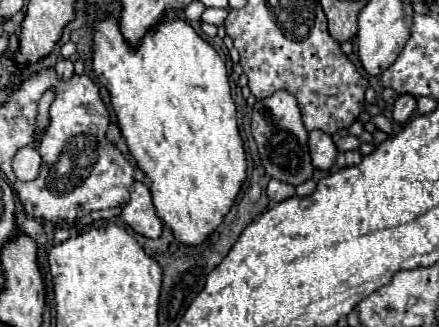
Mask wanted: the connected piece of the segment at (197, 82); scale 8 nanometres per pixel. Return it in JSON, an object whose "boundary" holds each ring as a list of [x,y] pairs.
{"boundary":[[[115,19],[93,21],[93,27],[93,73],[111,93],[121,135],[139,169],[151,179],[157,217],[173,231],[179,243],[197,247],[223,223],[247,177],[247,159],[237,127],[227,67],[219,53],[181,19],[165,19],[155,25],[135,51],[127,47]]]}

